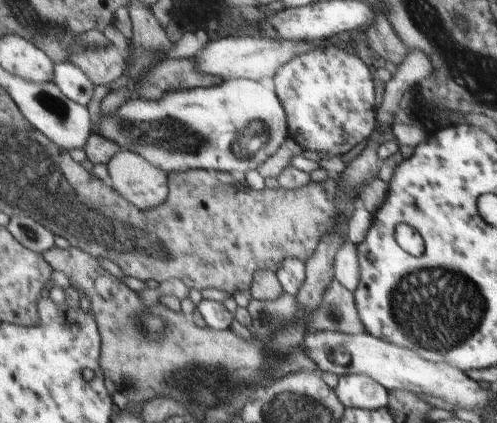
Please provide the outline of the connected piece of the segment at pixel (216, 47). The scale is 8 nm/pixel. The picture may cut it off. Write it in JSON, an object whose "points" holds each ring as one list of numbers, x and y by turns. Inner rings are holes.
{"points":[[246,36,245,38,222,38,212,40,197,55,197,66,203,74,220,77,224,80,250,78,256,81,273,82,274,77,280,71,283,65,289,64,295,57,315,50,318,46,331,44,328,40,319,40,318,42,297,42,294,40,274,40,270,38,261,38]]}

